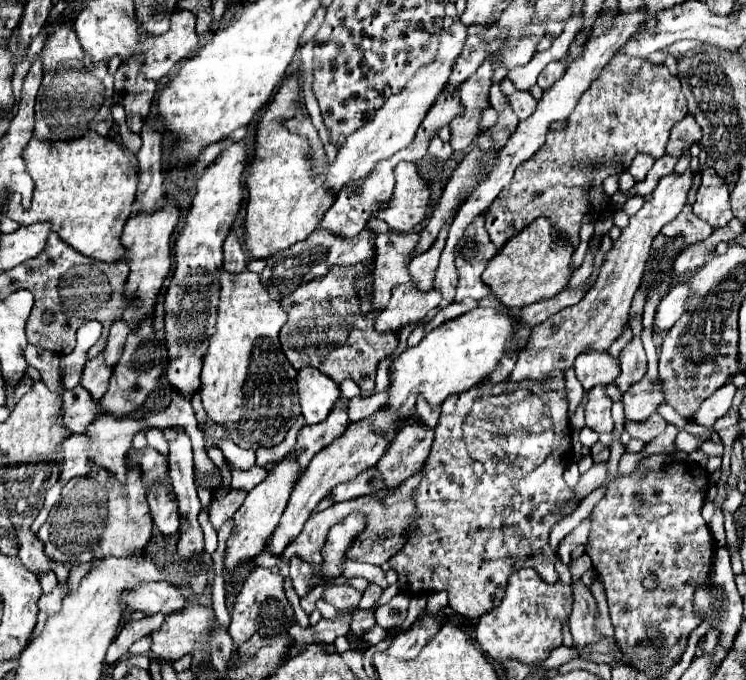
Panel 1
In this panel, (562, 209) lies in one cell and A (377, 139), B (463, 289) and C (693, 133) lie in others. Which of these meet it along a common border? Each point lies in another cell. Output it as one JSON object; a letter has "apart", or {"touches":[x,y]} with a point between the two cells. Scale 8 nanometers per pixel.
{"A":"apart","B":{"touches":[494,245]},"C":{"touches":[670,131]}}

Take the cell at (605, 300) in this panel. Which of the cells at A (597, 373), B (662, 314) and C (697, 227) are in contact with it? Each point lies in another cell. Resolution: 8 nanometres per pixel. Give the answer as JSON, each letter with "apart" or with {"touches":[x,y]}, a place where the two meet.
{"A":{"touches":[587,348]},"B":"apart","C":{"touches":[673,218]}}

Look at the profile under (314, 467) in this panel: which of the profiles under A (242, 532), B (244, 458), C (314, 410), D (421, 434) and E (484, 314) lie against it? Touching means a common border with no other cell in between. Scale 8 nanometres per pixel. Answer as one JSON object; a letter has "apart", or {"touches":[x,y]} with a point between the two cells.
{"A":{"touches":[283,512]},"B":"apart","C":"apart","D":{"touches":[386,448]},"E":{"touches":[394,414]}}

